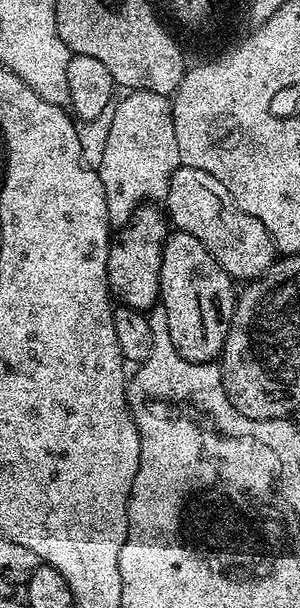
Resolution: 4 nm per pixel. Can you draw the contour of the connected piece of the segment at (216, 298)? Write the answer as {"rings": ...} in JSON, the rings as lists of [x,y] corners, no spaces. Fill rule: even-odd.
{"rings":[[[169,231],[162,250],[159,303],[166,314],[170,342],[174,342],[182,358],[195,364],[206,364],[223,353],[238,295],[237,289],[232,287],[232,277],[222,270],[210,250],[206,250],[206,246],[202,246],[194,234]]]}

